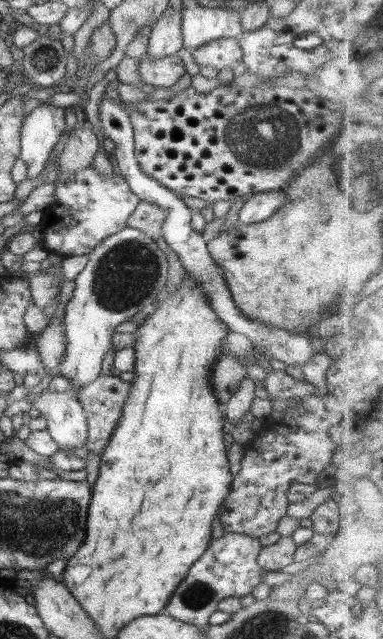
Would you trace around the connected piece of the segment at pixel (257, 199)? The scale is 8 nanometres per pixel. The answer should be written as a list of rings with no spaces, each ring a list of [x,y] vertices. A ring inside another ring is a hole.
[[[282,191],[261,192],[244,199],[241,212],[241,223],[252,224],[266,218],[272,218],[278,208],[287,200],[287,194]]]

